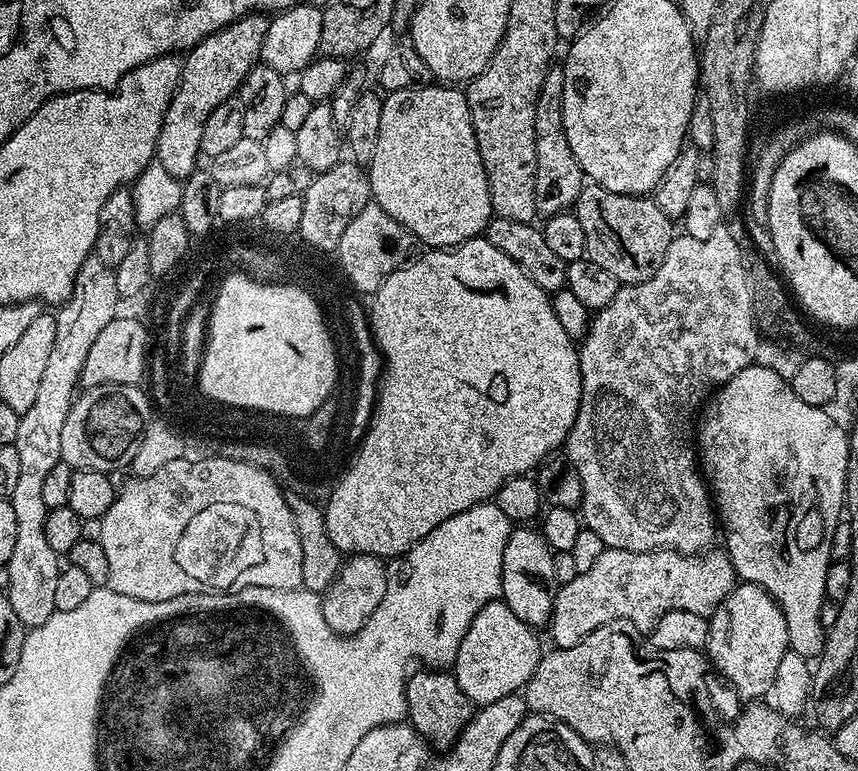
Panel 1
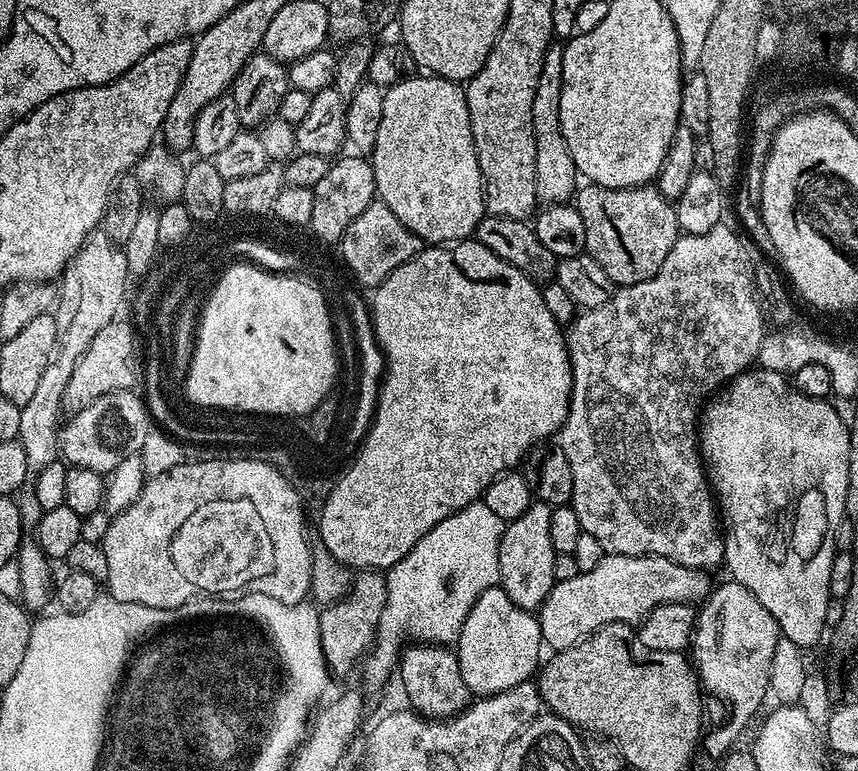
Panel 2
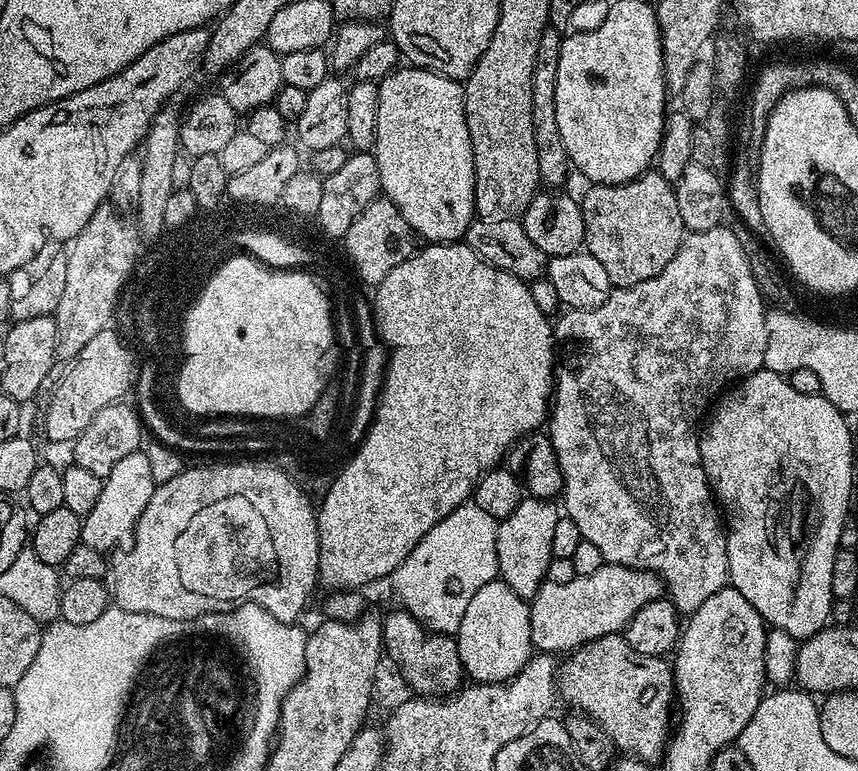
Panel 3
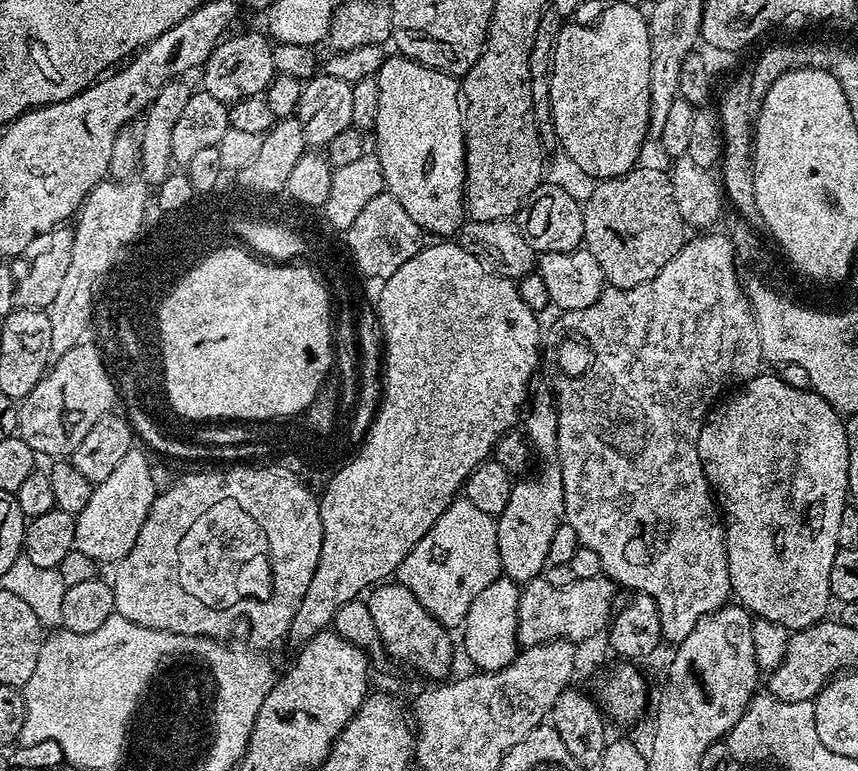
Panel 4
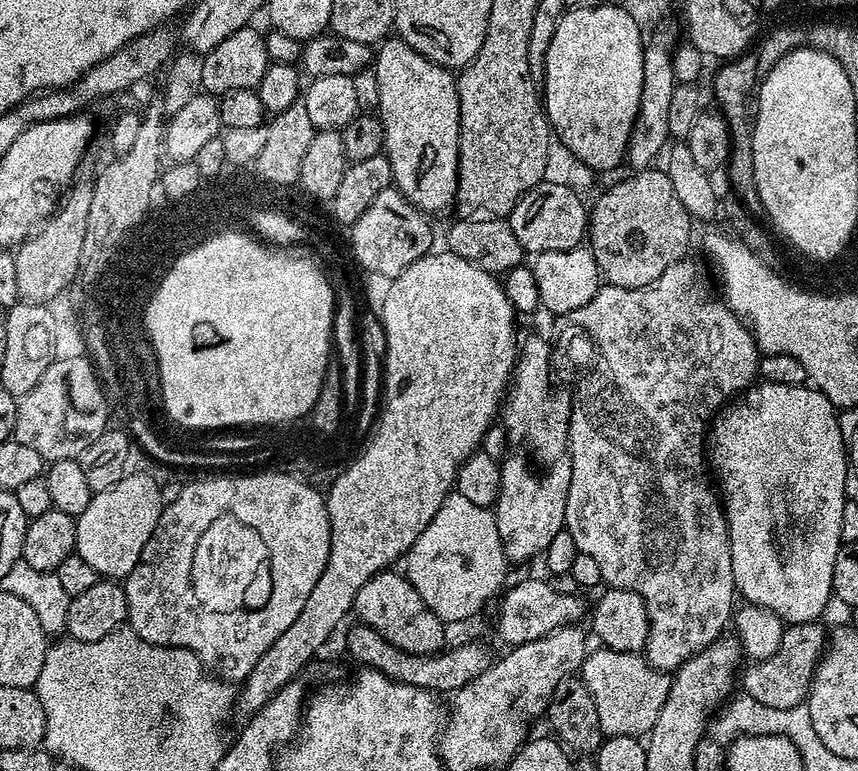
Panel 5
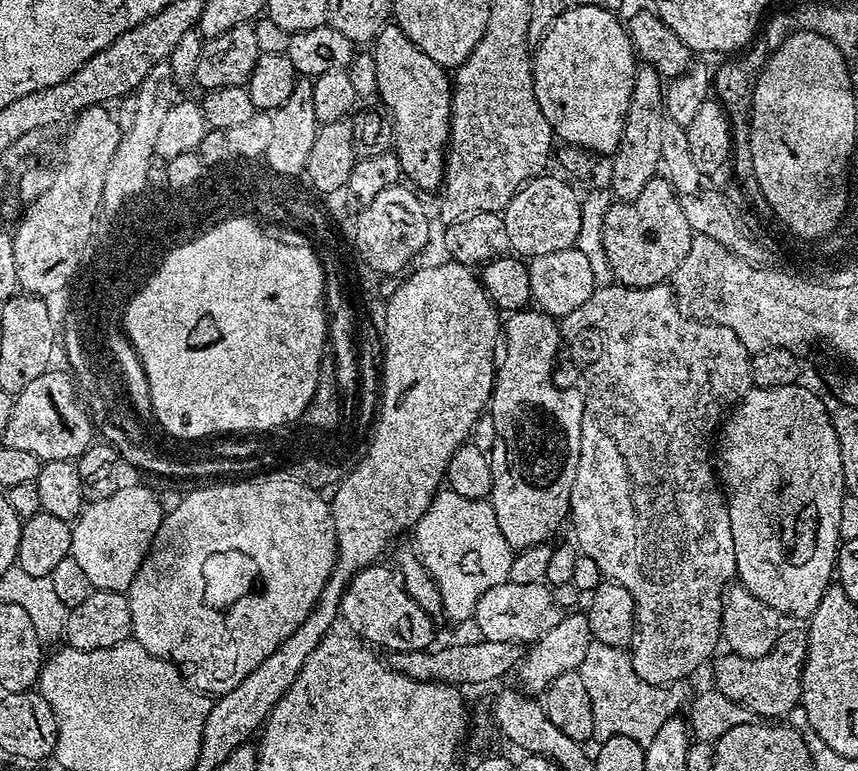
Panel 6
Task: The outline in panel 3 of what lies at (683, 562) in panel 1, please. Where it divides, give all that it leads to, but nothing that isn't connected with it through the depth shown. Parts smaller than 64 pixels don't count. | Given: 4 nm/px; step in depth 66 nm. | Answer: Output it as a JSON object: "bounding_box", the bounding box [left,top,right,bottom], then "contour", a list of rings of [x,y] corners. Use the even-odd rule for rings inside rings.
{"bounding_box":[530,562,662,654],"contour":[[[605,562],[594,574],[577,576],[574,582],[544,581],[530,601],[532,647],[540,654],[571,654],[591,640],[623,633],[630,618],[646,602],[661,599],[662,581],[655,572],[641,572],[621,564]]]}

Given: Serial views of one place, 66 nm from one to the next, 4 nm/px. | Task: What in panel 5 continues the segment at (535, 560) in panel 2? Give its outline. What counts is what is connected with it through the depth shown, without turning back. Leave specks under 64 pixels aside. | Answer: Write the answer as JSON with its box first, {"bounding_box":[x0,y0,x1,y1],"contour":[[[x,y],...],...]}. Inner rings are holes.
{"bounding_box":[494,336,572,565],"contour":[[[532,336],[521,343],[516,357],[506,399],[502,404],[503,431],[506,433],[506,455],[500,466],[500,496],[496,500],[494,515],[498,534],[502,538],[504,557],[513,565],[524,564],[527,560],[543,557],[550,541],[565,531],[566,496],[570,490],[572,473],[572,451],[568,449],[568,431],[572,417],[571,399],[557,395],[550,386],[552,373],[552,344],[540,336]]]}

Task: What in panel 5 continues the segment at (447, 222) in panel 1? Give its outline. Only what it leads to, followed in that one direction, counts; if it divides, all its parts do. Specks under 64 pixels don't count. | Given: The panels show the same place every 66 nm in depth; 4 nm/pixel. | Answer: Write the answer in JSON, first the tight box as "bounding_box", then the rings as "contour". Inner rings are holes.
{"bounding_box":[374,38,460,214],"contour":[[[399,38],[385,39],[379,45],[374,71],[378,78],[382,155],[390,162],[393,185],[425,214],[444,212],[447,208],[449,211],[456,202],[456,183],[460,177],[457,77]]]}

